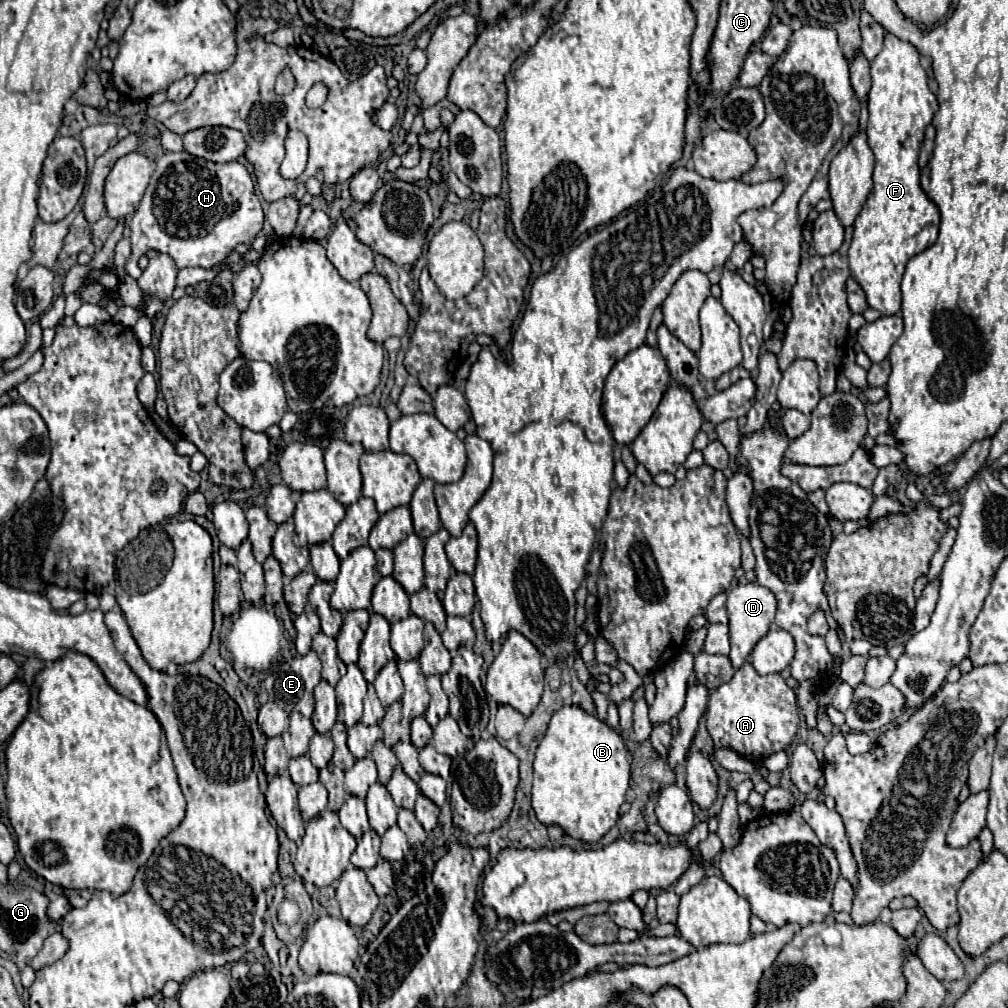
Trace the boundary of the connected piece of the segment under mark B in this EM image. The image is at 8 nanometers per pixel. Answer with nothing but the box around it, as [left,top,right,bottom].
[532,706,630,842]

